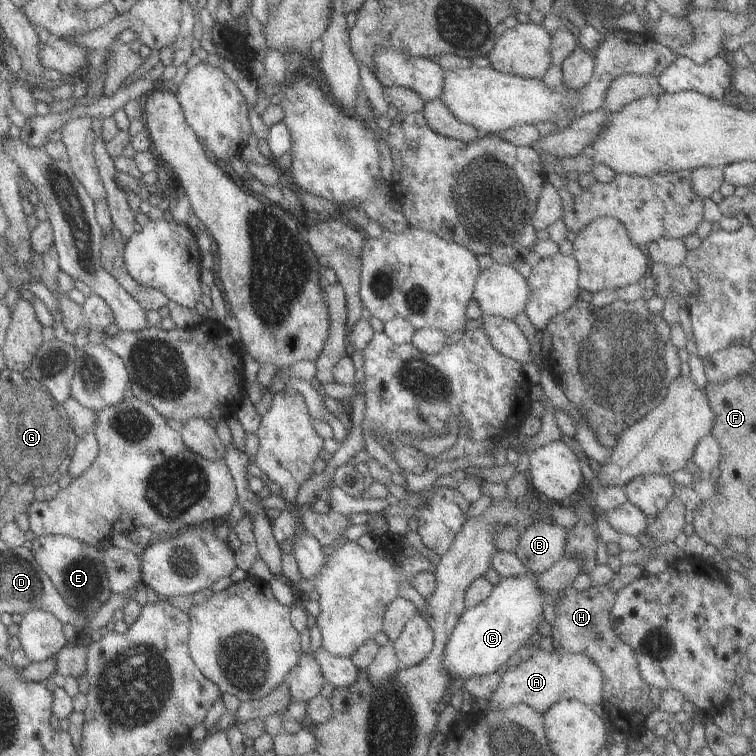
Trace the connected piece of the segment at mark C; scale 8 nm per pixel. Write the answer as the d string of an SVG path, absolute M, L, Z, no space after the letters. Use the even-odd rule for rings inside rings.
M528 571L521 576L501 578L493 584L487 598L461 613L441 652L441 666L449 678L469 678L496 671L538 632L543 621L541 605L548 602L548 597L535 586L535 575Z

